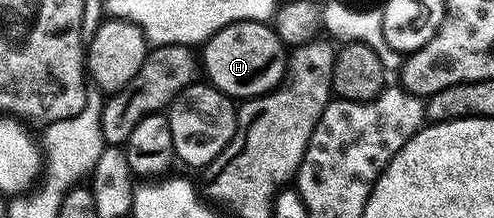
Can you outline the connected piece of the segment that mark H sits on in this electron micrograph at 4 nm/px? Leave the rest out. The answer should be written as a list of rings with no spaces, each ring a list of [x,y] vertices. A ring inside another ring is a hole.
[[[236,22],[211,35],[203,44],[202,50],[205,51],[200,51],[199,62],[208,85],[214,86],[231,99],[257,98],[282,85],[287,47],[272,25],[263,22]]]

